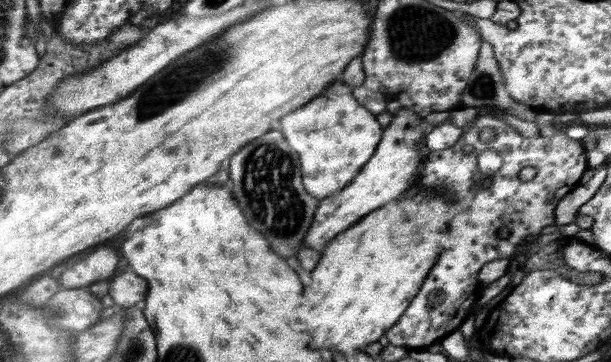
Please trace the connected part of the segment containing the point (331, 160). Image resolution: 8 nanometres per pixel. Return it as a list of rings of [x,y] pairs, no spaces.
[[[337,81],[333,89],[325,89],[317,101],[306,103],[305,109],[297,109],[297,113],[279,121],[279,129],[289,137],[289,145],[301,153],[301,163],[305,165],[305,189],[319,201],[352,183],[351,179],[362,171],[375,153],[383,131],[373,112],[355,103],[351,87],[341,81]]]

